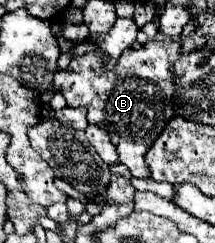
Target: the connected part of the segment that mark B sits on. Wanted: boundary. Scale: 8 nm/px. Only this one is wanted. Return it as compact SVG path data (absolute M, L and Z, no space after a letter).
M173 39L147 41L141 49L127 49L121 53L113 71L103 69L101 53L85 53L71 59L65 71L55 73L53 89L63 93L69 107L85 107L89 123L105 129L119 153L119 161L131 171L131 177L149 177L145 165L145 153L157 135L165 129L167 121L175 115L171 97L173 85L173 63L181 53L181 45Z

